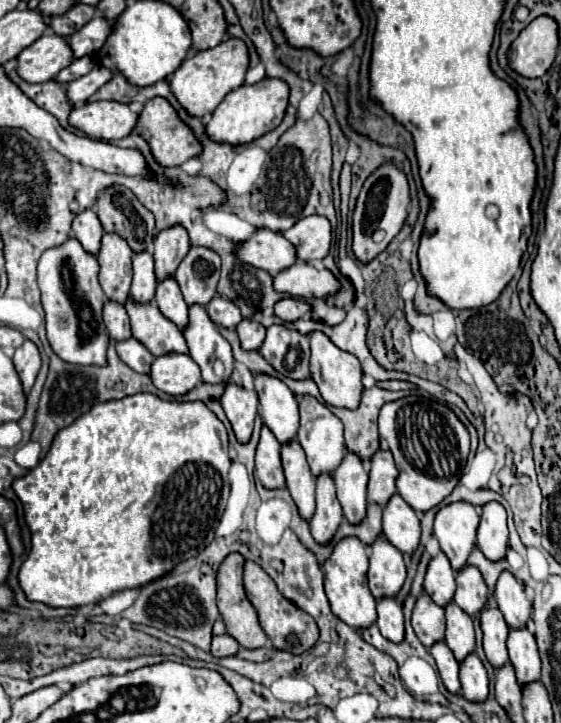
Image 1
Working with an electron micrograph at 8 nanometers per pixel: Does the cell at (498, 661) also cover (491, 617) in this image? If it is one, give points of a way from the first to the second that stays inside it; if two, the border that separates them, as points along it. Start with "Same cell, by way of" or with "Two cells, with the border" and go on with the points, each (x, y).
Same cell, by way of (495, 646)

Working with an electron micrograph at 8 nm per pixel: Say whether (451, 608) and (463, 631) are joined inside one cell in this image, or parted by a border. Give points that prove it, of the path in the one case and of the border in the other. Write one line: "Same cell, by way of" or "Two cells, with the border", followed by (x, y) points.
Same cell, by way of (459, 620)

